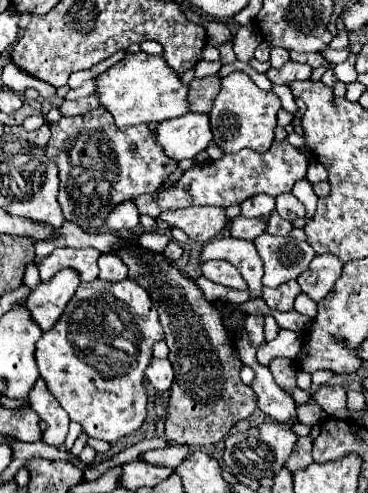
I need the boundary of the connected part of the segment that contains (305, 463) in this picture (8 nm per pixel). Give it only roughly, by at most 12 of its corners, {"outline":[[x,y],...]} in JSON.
{"outline":[[310,436],[298,438],[284,466],[294,474],[312,462]]}

